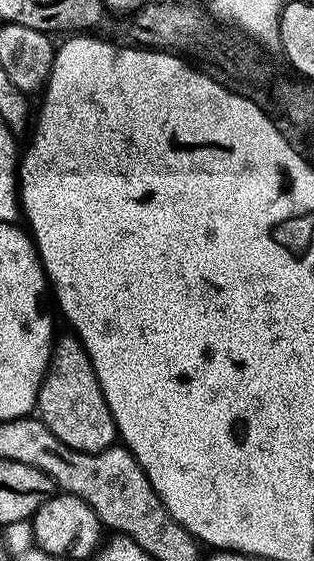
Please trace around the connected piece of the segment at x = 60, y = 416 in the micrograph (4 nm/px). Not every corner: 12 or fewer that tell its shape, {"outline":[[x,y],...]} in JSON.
{"outline":[[61,336],[36,415],[64,445],[100,453],[119,438],[96,369]]}

